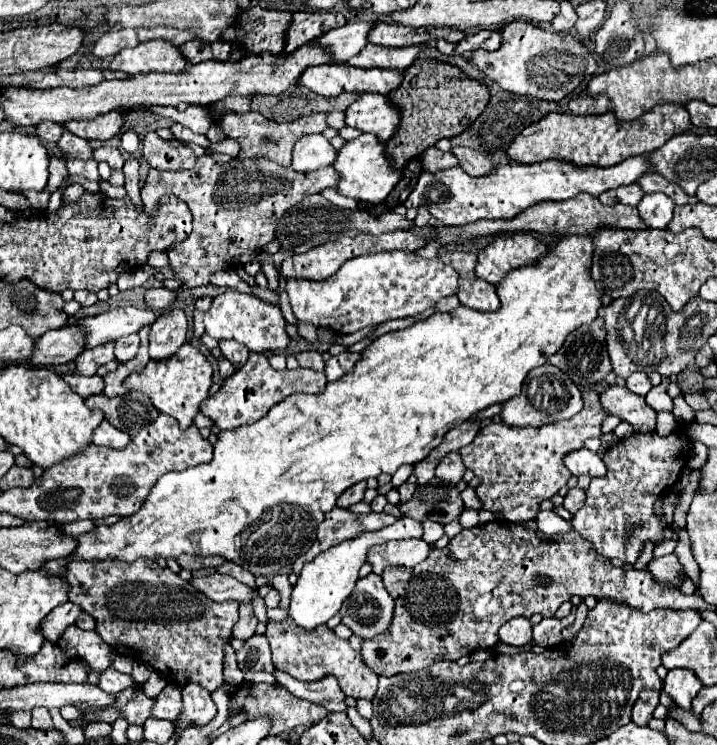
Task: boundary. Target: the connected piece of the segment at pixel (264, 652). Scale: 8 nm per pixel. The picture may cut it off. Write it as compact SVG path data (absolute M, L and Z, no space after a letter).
M264 635L250 637L240 651L236 651L236 661L240 671L266 671L272 673L274 665L270 659L270 647Z

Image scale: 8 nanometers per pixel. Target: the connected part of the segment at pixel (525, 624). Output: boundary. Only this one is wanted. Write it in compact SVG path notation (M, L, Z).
M514 617L500 627L498 635L500 635L500 643L524 647L532 639L532 623L526 617Z

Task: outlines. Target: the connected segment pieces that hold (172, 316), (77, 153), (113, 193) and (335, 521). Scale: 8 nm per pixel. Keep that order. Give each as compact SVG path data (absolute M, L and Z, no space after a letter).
M172 309L156 319L150 327L150 357L168 359L174 355L186 341L188 321L182 309Z
M64 129L64 135L58 141L58 147L60 147L64 159L74 159L74 157L78 157L78 159L90 159L90 155L92 155L90 143L80 139L80 137L76 137L68 129Z
M102 181L102 183L100 183L100 191L102 191L106 197L112 197L112 199L122 199L122 197L126 197L126 189L124 189L124 187L114 187L114 185L110 185L108 181Z
M334 507L334 511L326 513L326 519L320 523L318 527L318 537L312 543L312 547L300 555L294 561L294 573L298 575L304 567L304 563L308 563L310 559L314 559L318 553L322 553L326 547L338 545L346 539L352 539L356 535L360 535L362 531L378 531L386 525L396 523L398 519L388 515L388 513L368 513L368 515L354 515L348 509L340 509Z

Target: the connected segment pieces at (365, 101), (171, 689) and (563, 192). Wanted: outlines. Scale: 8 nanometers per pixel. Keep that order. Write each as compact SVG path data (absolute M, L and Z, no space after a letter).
M364 93L346 109L346 125L356 127L362 133L374 133L382 143L396 133L398 123L400 111L386 95Z
M168 685L164 687L164 691L158 695L156 703L154 703L154 711L152 717L156 719L168 719L168 721L178 721L182 713L182 695L180 695L180 687L176 685Z
M630 157L614 167L580 167L566 161L542 161L534 165L506 163L498 165L492 173L482 177L470 177L462 167L448 167L438 173L422 173L416 187L406 199L406 207L424 207L444 225L468 225L478 219L514 219L524 209L540 201L564 201L578 193L590 193L598 197L604 191L618 189L622 185L636 183L642 175L650 173L650 161L646 157Z

